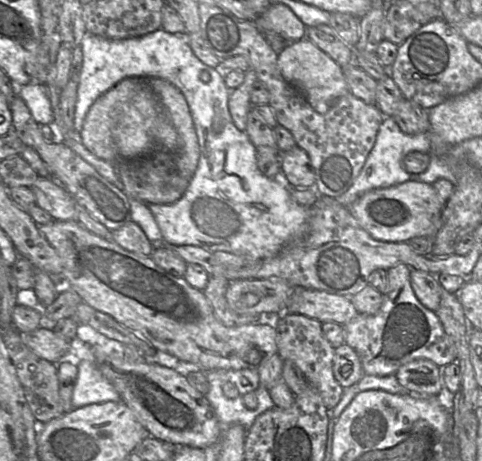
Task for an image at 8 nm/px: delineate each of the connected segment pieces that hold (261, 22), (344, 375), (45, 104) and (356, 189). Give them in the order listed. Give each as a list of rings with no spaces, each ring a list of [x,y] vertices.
[[[271,5],[262,13],[258,21],[253,21],[261,30],[270,30],[279,34],[287,43],[306,36],[306,26],[286,5]]]
[[[346,343],[334,351],[333,373],[344,389],[358,384],[364,375],[358,354]]]
[[[31,82],[26,86],[19,86],[18,95],[23,99],[34,120],[39,125],[51,124],[55,121],[48,89],[45,84]]]
[[[386,116],[379,127],[375,144],[368,154],[360,173],[345,193],[334,198],[343,206],[350,207],[368,191],[387,188],[411,180],[413,174],[407,172],[403,167],[404,157],[413,151],[430,153],[430,149],[431,142],[428,132],[415,135],[406,134],[401,131],[392,116]]]

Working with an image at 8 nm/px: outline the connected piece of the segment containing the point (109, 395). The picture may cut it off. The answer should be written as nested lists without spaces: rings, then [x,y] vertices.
[[[85,359],[78,365],[78,378],[72,395],[74,409],[104,402],[122,401],[113,385],[102,375],[94,360]]]

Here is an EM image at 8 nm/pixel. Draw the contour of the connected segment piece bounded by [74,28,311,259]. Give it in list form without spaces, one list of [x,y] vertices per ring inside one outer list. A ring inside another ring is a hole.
[[[159,28],[154,32],[148,33],[140,37],[126,38],[126,39],[106,39],[97,35],[94,35],[90,32],[85,32],[82,42],[80,43],[83,61],[82,67],[79,76],[79,82],[77,87],[77,98],[75,105],[75,115],[74,115],[74,129],[80,134],[85,116],[91,107],[91,105],[105,92],[114,87],[118,82],[125,78],[129,77],[159,77],[163,78],[173,85],[175,85],[185,96],[192,119],[195,125],[200,156],[197,165],[197,169],[190,180],[190,183],[183,194],[183,196],[176,202],[172,204],[151,204],[146,205],[136,199],[129,199],[131,207],[131,220],[138,224],[141,229],[144,231],[145,235],[149,241],[156,247],[162,242],[166,242],[168,245],[181,246],[181,245],[192,245],[205,249],[210,253],[214,252],[228,252],[235,255],[246,256],[248,258],[255,259],[267,259],[275,256],[279,253],[286,245],[288,245],[292,240],[297,237],[302,237],[306,232],[306,224],[310,217],[311,208],[306,208],[298,204],[291,196],[290,189],[287,184],[284,183],[282,179],[271,179],[263,175],[257,166],[257,148],[249,139],[245,131],[239,130],[232,119],[230,110],[229,110],[229,97],[231,90],[226,86],[224,76],[221,70],[217,68],[210,67],[204,64],[192,51],[191,47],[188,44],[188,39],[186,34],[172,34],[165,31],[163,28]],[[202,71],[207,71],[210,74],[210,80],[208,82],[201,81],[200,74]]]

